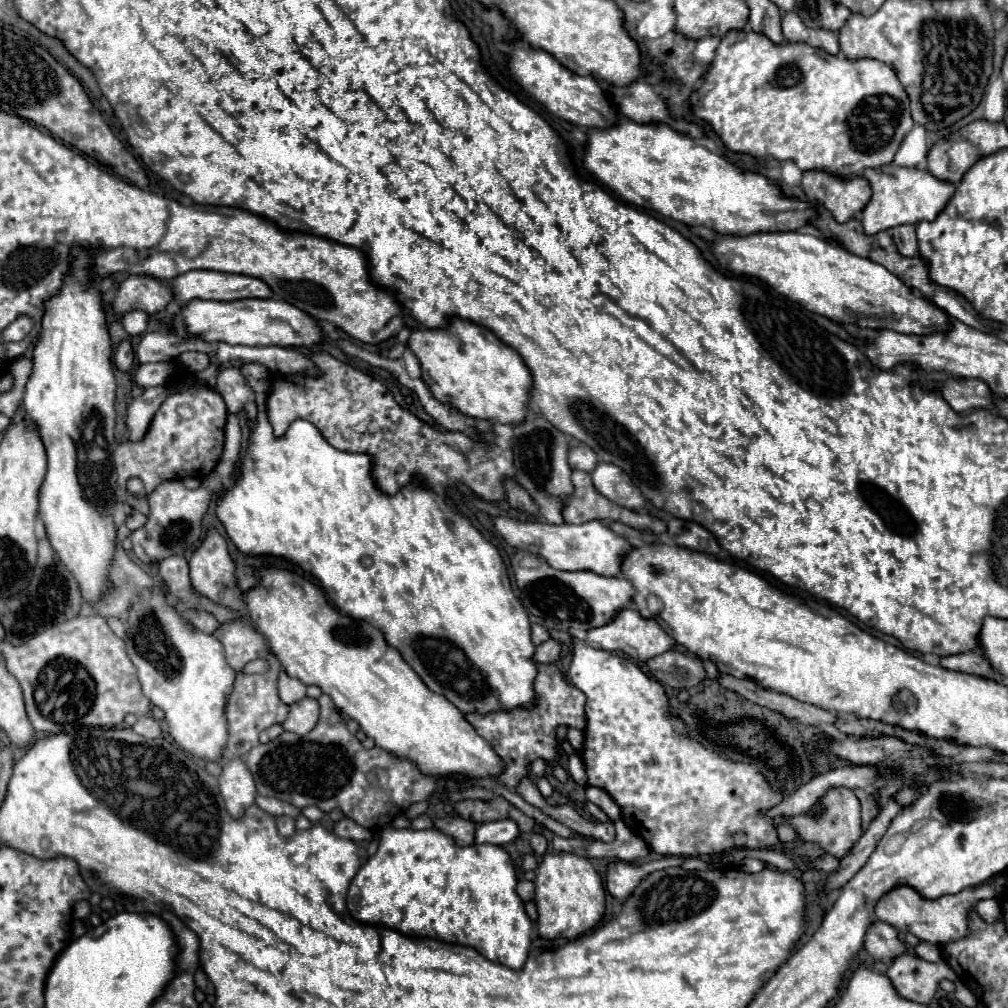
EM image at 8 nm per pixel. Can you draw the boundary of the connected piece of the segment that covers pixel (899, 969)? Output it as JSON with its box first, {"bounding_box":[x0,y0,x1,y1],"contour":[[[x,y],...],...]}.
{"bounding_box":[886,953,956,1005],"contour":[[[910,953],[894,959],[886,975],[900,997],[922,1005],[928,1005],[932,1001],[942,979],[956,979],[956,973],[946,961],[930,963],[920,957],[912,957]]]}

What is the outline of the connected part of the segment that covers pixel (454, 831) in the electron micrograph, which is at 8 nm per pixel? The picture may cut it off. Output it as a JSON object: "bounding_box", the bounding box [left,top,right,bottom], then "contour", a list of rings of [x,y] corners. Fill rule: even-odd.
{"bounding_box":[434,817,476,847],"contour":[[[444,817],[444,819],[434,819],[434,827],[438,831],[442,831],[444,835],[450,835],[454,839],[456,845],[460,847],[466,847],[466,845],[472,845],[474,843],[474,831],[476,831],[476,825],[462,819],[462,817]]]}

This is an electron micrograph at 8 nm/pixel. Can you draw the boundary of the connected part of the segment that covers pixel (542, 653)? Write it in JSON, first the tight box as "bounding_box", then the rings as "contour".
{"bounding_box":[534,639,562,663],"contour":[[[548,639],[546,643],[542,643],[542,645],[536,647],[534,659],[538,663],[554,663],[554,661],[558,661],[560,651],[562,651],[562,643],[560,641],[554,641],[554,639]]]}

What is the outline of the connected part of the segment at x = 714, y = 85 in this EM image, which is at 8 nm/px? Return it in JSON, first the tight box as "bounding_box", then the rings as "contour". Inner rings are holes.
{"bounding_box":[690,31,914,179],"contour":[[[730,31],[720,41],[700,89],[690,95],[690,107],[734,153],[746,153],[758,161],[766,157],[778,163],[794,161],[800,171],[826,171],[840,179],[852,179],[868,167],[878,169],[892,163],[904,135],[914,127],[908,95],[886,63],[850,61],[844,55],[826,55],[806,43],[776,45],[754,31]]]}

